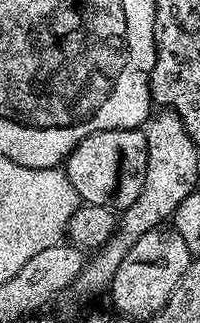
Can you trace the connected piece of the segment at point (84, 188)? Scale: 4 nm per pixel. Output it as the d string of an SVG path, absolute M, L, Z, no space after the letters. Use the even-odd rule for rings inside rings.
M114 129L97 131L81 139L81 143L77 143L77 147L66 159L65 172L82 204L106 205L114 202L116 206L126 207L137 199L141 191L146 166L144 130ZM114 197L116 202L113 200Z

